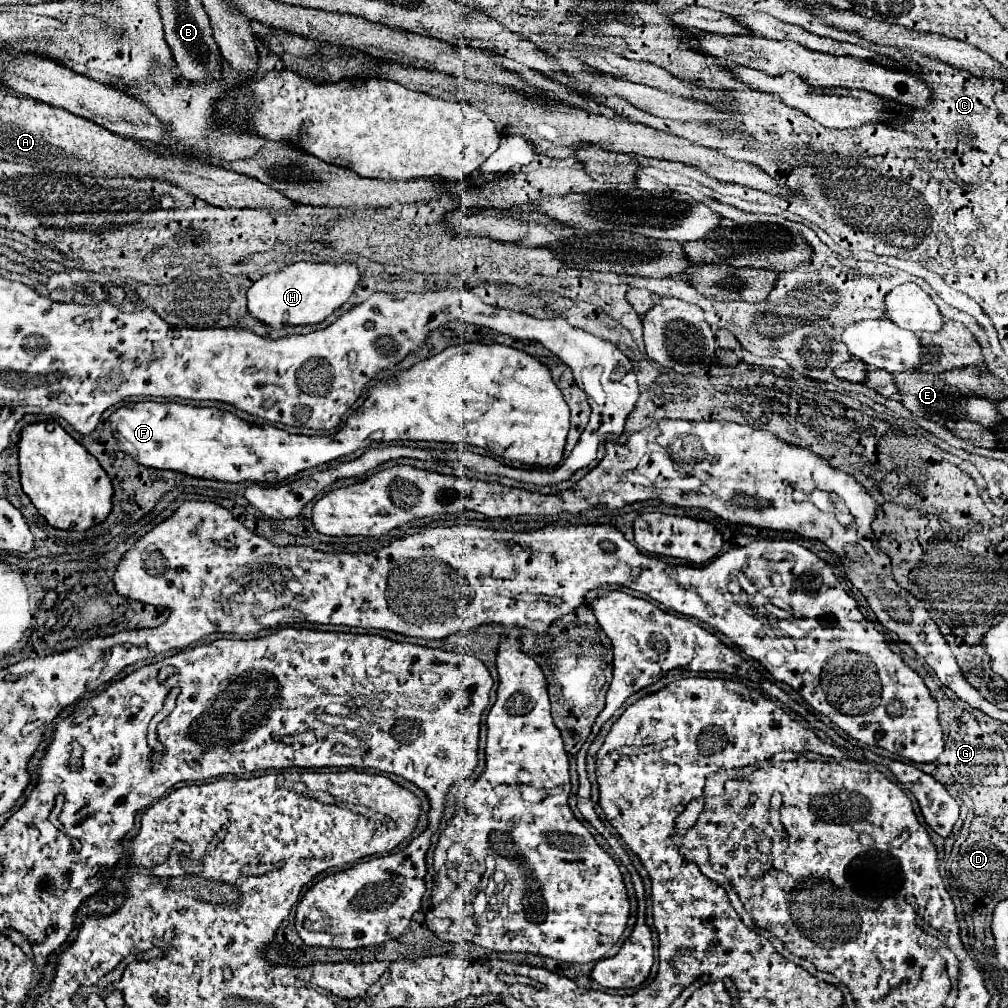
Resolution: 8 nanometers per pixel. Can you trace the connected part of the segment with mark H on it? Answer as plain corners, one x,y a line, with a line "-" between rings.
297,261
283,265
279,271
267,273
257,279
247,291
249,313
277,329
277,325
307,325
325,321
335,309
339,309
359,283
359,269
355,263
315,263

